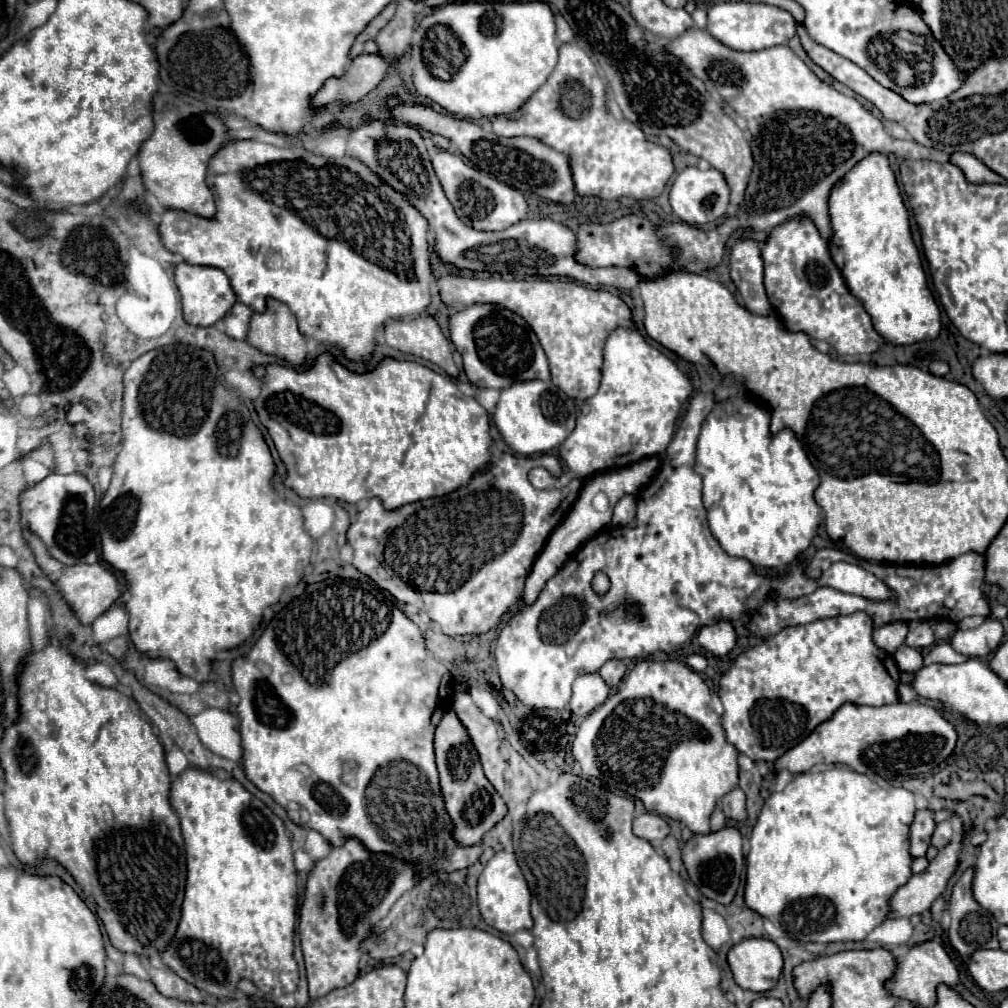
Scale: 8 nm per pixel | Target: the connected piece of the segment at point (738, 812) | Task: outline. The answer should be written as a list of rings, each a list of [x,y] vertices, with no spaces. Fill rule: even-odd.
[[[737,787],[731,793],[727,793],[721,801],[719,801],[723,813],[727,819],[731,821],[745,821],[747,819],[747,809],[745,809],[745,793]]]

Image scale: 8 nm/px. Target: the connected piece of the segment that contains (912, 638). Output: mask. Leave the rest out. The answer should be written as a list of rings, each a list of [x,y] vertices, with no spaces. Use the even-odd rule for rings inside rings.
[[[909,621],[909,633],[907,633],[907,639],[905,643],[909,647],[915,647],[915,649],[927,649],[935,643],[935,637],[933,637],[933,631],[929,627],[927,621]]]

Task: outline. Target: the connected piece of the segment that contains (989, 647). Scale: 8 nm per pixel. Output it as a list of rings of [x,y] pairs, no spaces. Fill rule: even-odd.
[[[987,619],[983,625],[969,629],[969,631],[957,631],[951,639],[951,645],[957,653],[963,653],[967,657],[987,657],[993,653],[1003,637],[1003,625],[995,619]]]

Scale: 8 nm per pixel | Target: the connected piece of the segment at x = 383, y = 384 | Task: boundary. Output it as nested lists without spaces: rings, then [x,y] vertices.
[[[323,353],[317,357],[315,365],[309,371],[295,371],[289,367],[269,365],[269,367],[257,367],[255,375],[259,379],[263,379],[263,391],[261,391],[259,399],[253,401],[259,421],[269,429],[269,435],[275,441],[275,447],[287,467],[285,485],[291,487],[293,491],[297,491],[301,497],[335,497],[345,503],[357,503],[361,499],[379,497],[383,501],[385,509],[397,509],[407,503],[453,493],[453,489],[459,489],[461,485],[465,485],[465,481],[469,481],[469,477],[473,477],[473,473],[485,471],[491,463],[491,447],[493,447],[495,439],[491,435],[489,413],[473,397],[463,395],[449,377],[445,377],[445,375],[441,377],[439,373],[431,371],[429,367],[425,367],[421,363],[413,363],[413,361],[401,363],[397,359],[383,359],[375,371],[357,375],[357,373],[347,371],[343,365],[339,365],[331,353]]]

